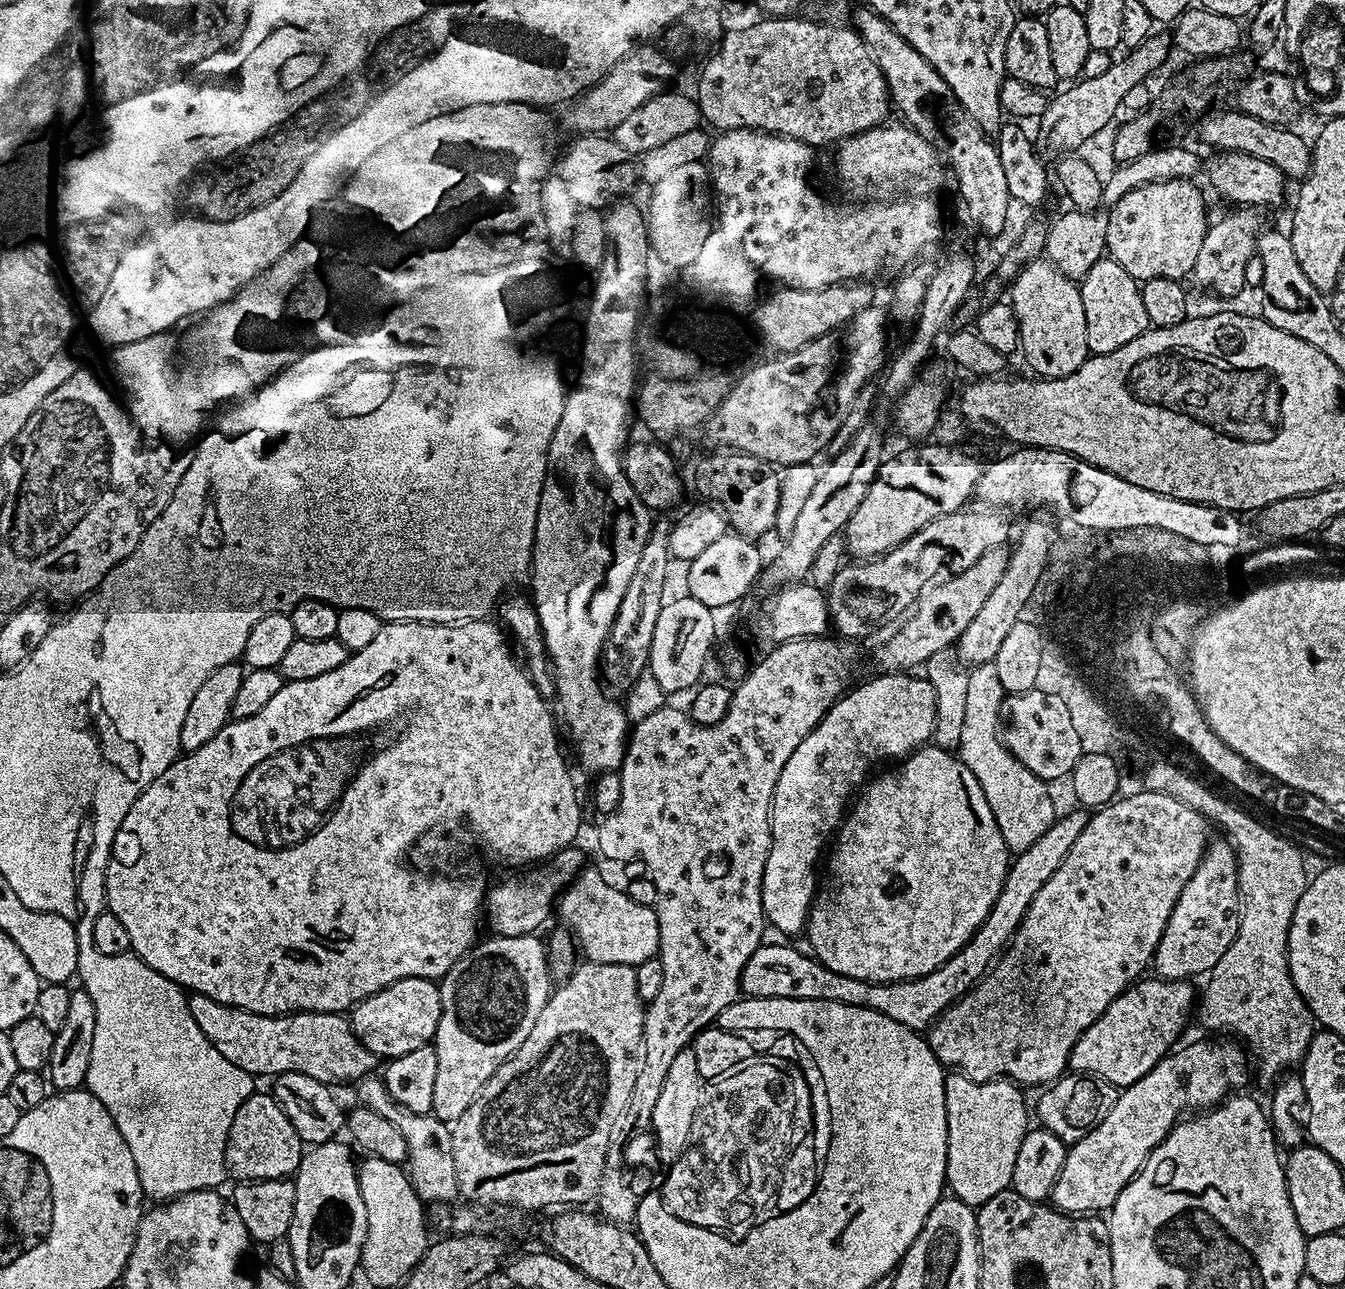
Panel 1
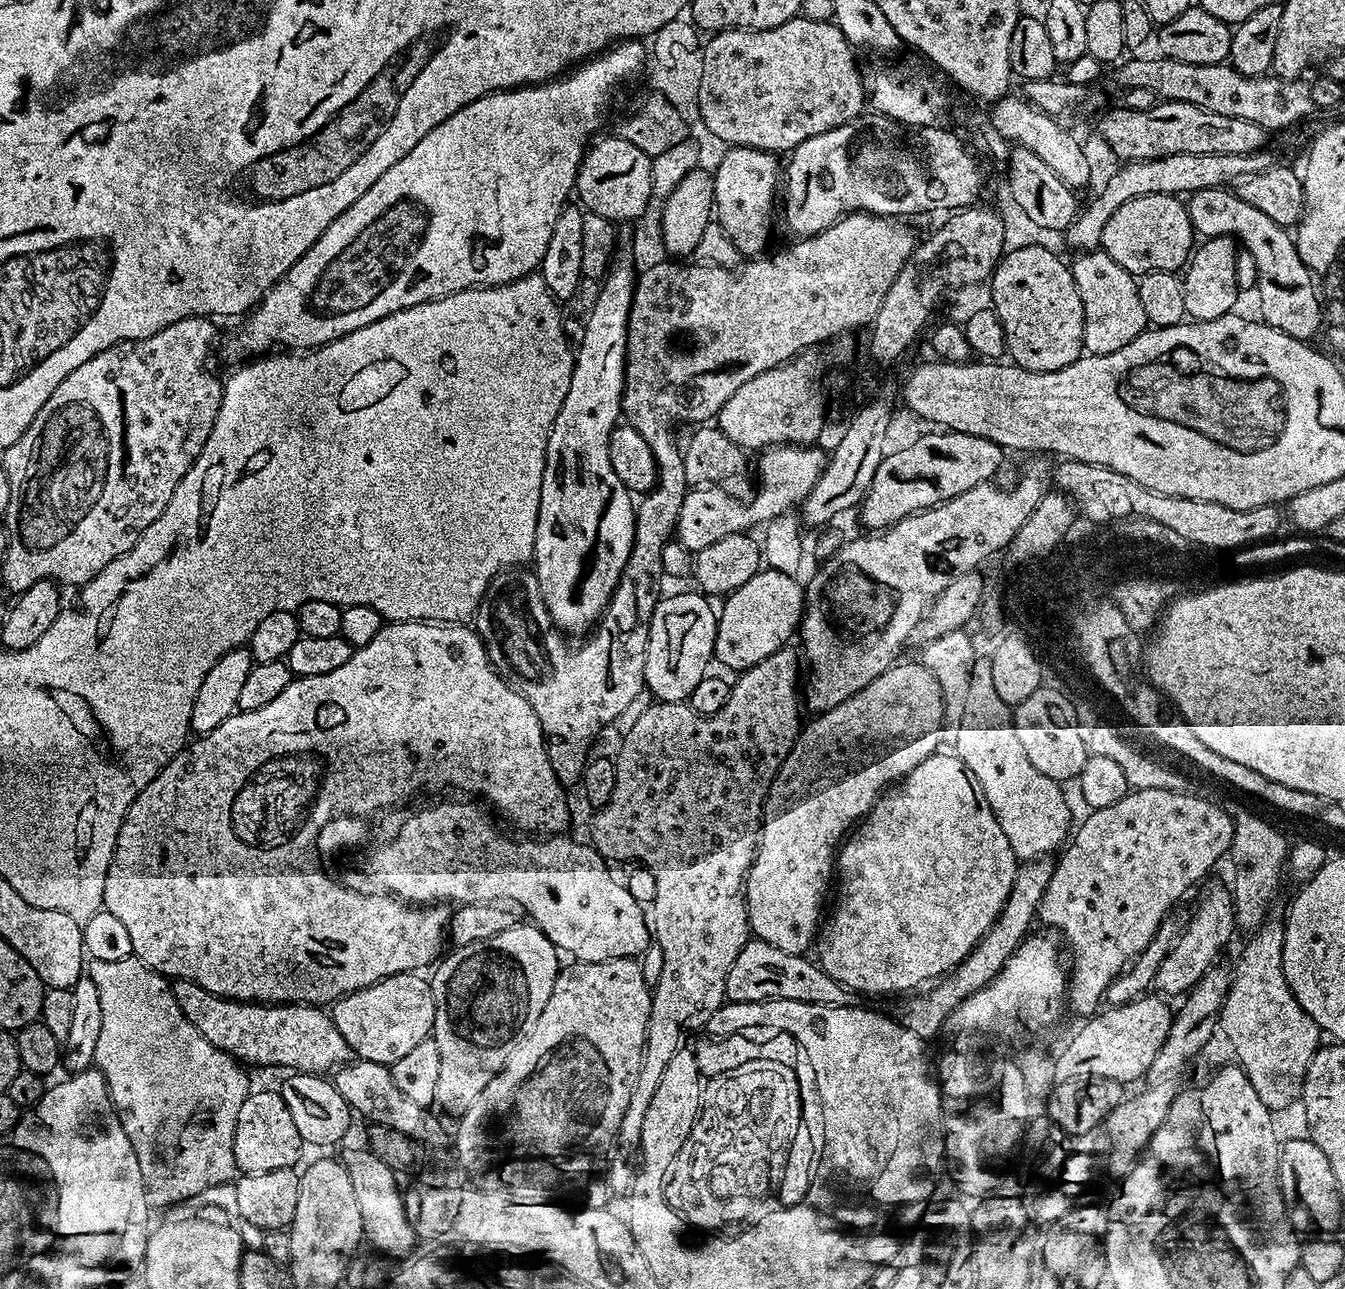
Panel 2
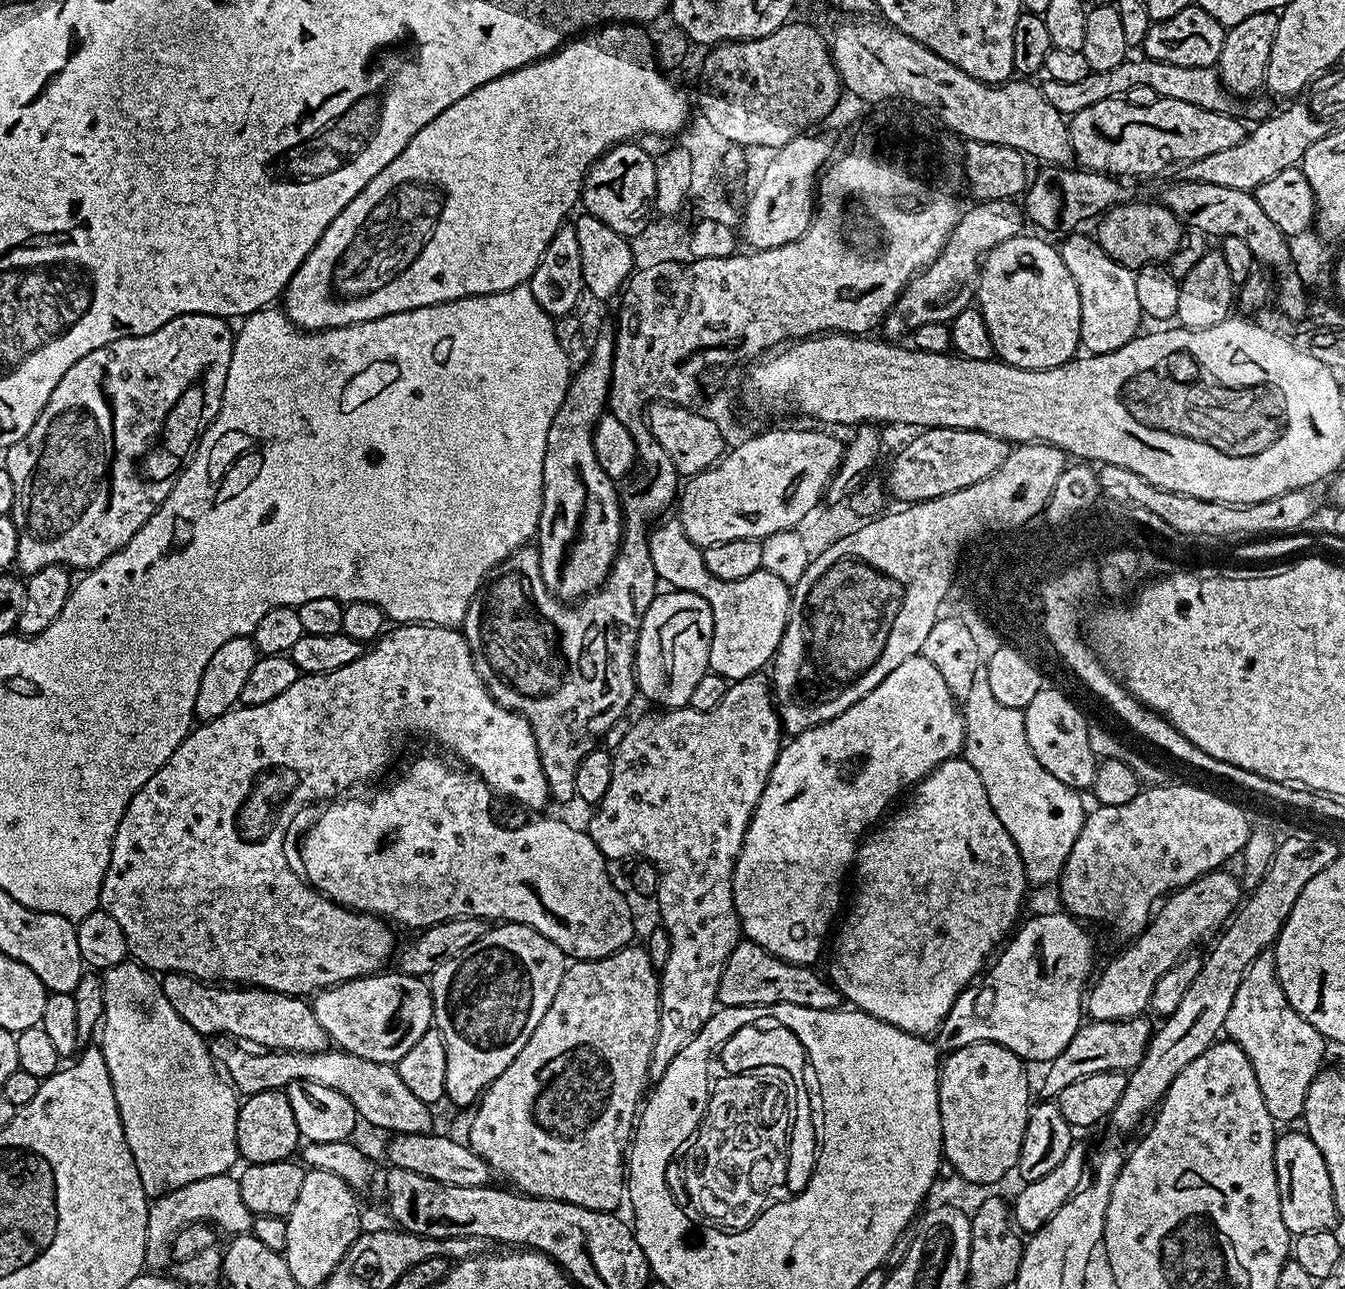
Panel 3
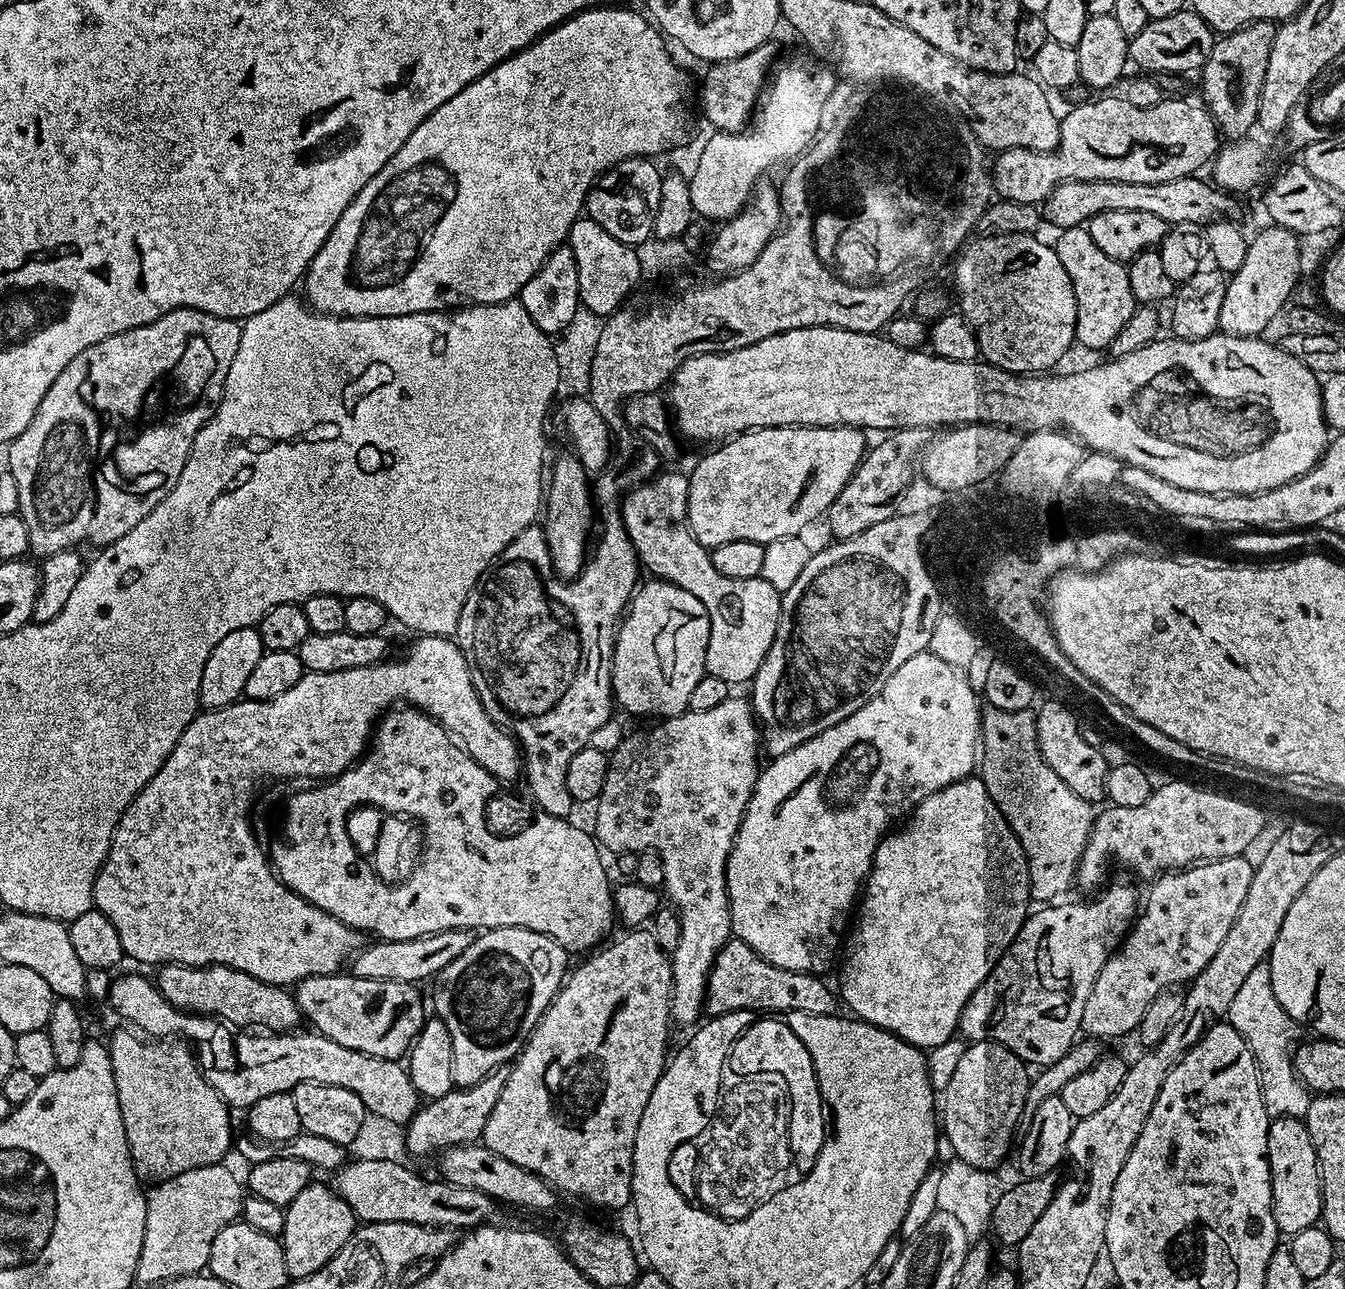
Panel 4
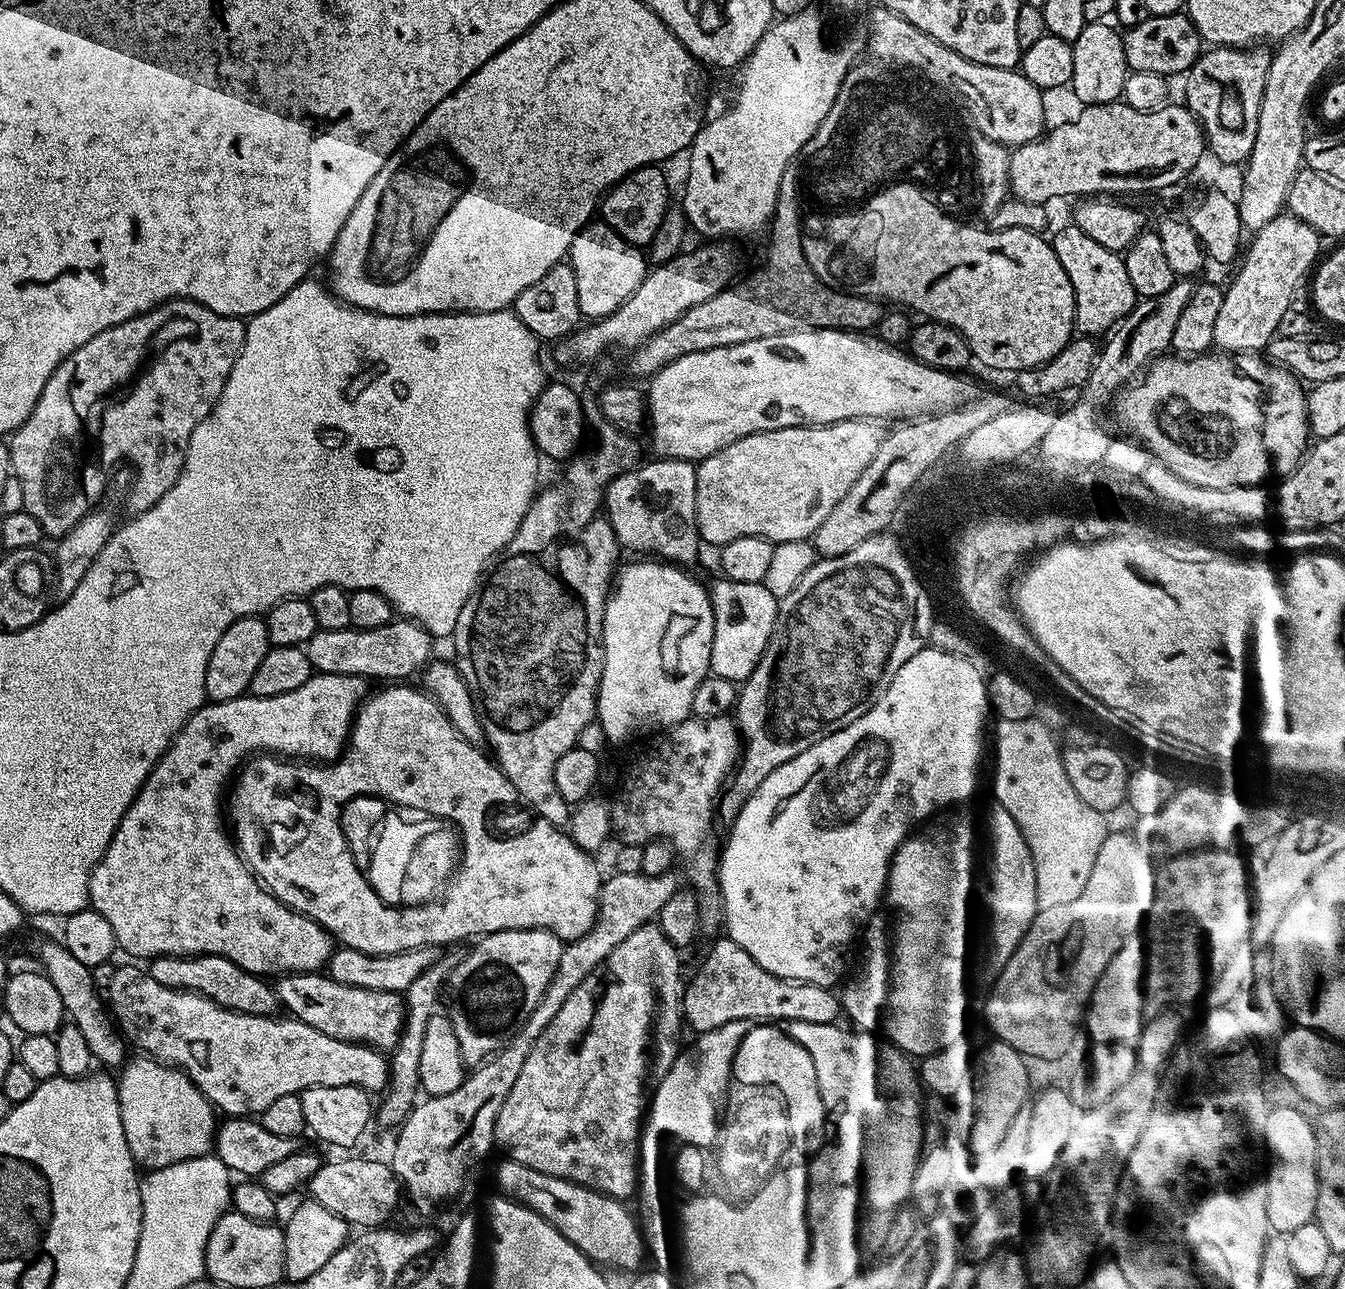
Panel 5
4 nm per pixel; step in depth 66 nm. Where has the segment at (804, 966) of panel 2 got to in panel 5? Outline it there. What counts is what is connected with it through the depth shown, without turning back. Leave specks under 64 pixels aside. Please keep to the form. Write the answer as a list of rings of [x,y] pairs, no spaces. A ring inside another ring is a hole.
[[[727,938],[716,940],[708,948],[708,953],[704,956],[704,961],[696,968],[696,973],[692,976],[692,981],[685,983],[682,988],[682,1016],[693,1028],[693,1033],[709,1032],[726,1022],[734,1020],[750,1019],[753,1022],[787,1022],[790,1020],[802,1020],[806,1022],[828,1022],[833,1019],[832,1016],[838,1012],[838,996],[832,988],[823,988],[814,986],[814,982],[802,982],[801,980],[787,980],[778,978],[762,966],[754,962],[738,946],[738,942]]]

